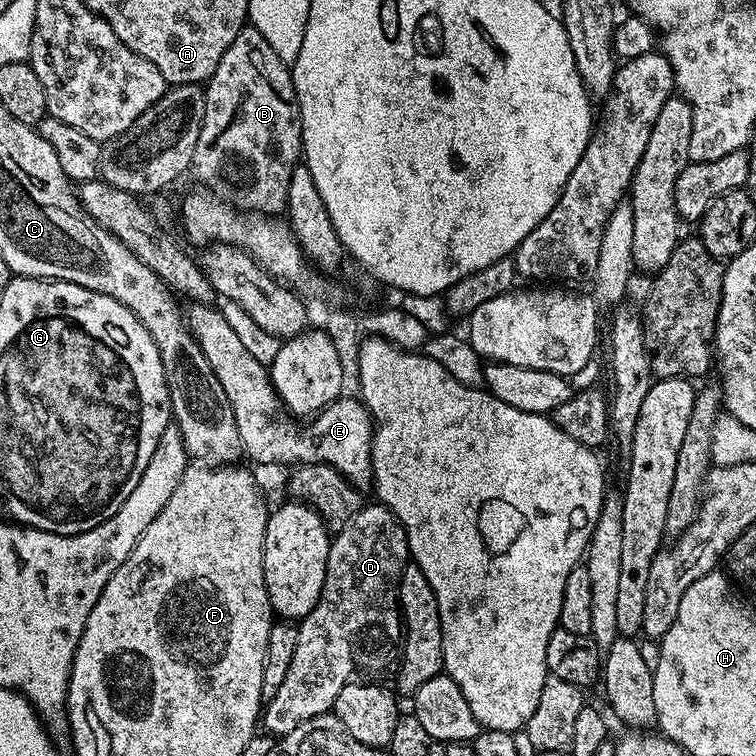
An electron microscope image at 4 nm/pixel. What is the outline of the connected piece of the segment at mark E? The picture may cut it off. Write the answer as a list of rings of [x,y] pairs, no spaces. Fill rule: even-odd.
[[[189,303],[186,323],[198,346],[210,362],[210,370],[222,382],[226,398],[234,410],[234,422],[238,422],[240,447],[245,457],[260,464],[329,464],[334,466],[350,483],[364,490],[372,484],[372,416],[359,399],[341,398],[327,404],[307,422],[293,422],[280,402],[280,395],[272,385],[269,369],[242,346],[233,327],[226,322],[221,309],[212,304]]]

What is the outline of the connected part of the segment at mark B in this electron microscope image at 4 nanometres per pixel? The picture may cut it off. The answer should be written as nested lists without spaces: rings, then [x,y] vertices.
[[[246,26],[238,34],[238,38],[234,38],[234,42],[230,42],[230,50],[226,50],[226,54],[222,54],[222,62],[218,62],[218,70],[214,70],[214,74],[206,81],[204,97],[206,98],[206,114],[202,122],[202,130],[198,134],[198,146],[194,146],[194,158],[190,169],[191,175],[196,175],[196,180],[200,183],[197,185],[213,192],[219,200],[231,204],[233,208],[239,208],[241,212],[259,212],[270,217],[283,213],[288,207],[290,174],[294,174],[297,164],[302,160],[300,107],[296,101],[296,91],[289,65],[283,64],[278,58],[278,54],[274,54],[274,50],[270,50],[270,42],[266,42],[266,38],[262,38],[262,34],[258,34],[256,28]]]

